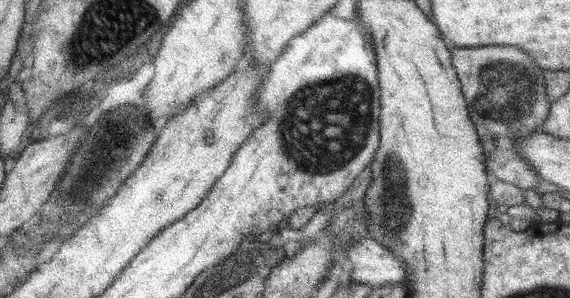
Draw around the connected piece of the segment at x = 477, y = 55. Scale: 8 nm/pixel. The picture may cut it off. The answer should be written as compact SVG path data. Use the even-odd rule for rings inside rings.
M513 46L453 47L451 65L460 81L468 116L474 123L482 124L494 138L526 138L534 129L540 128L550 106L551 93L546 90L546 84L542 84L541 68L523 50Z

